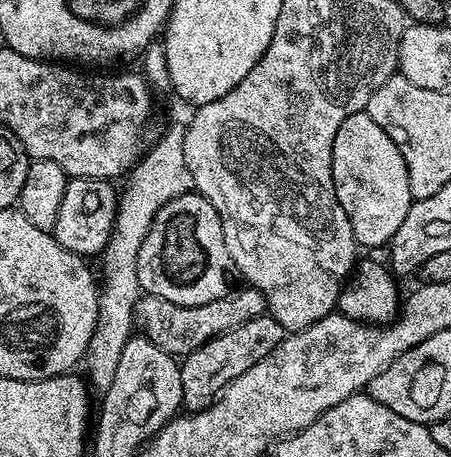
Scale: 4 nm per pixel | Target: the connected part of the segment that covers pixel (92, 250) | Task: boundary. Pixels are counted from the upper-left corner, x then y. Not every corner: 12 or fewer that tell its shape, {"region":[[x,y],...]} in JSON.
{"region":[[69,179],[52,235],[99,257],[112,236],[118,192],[107,180]]}

